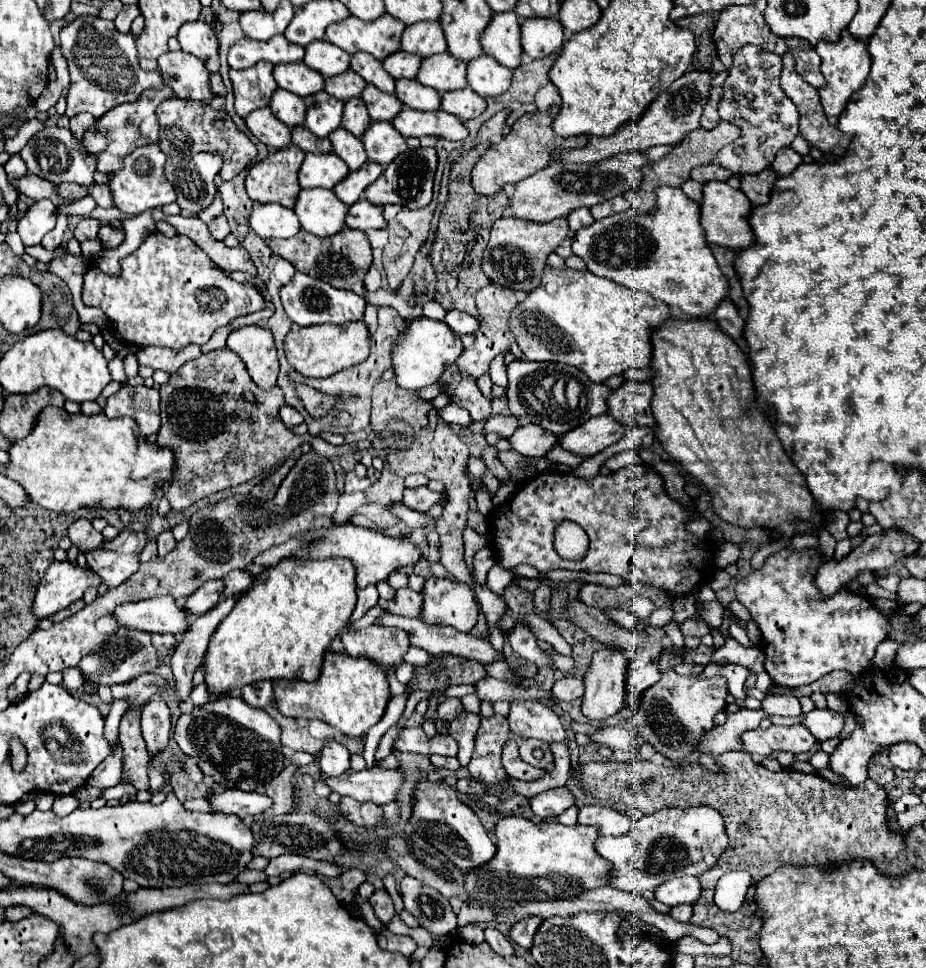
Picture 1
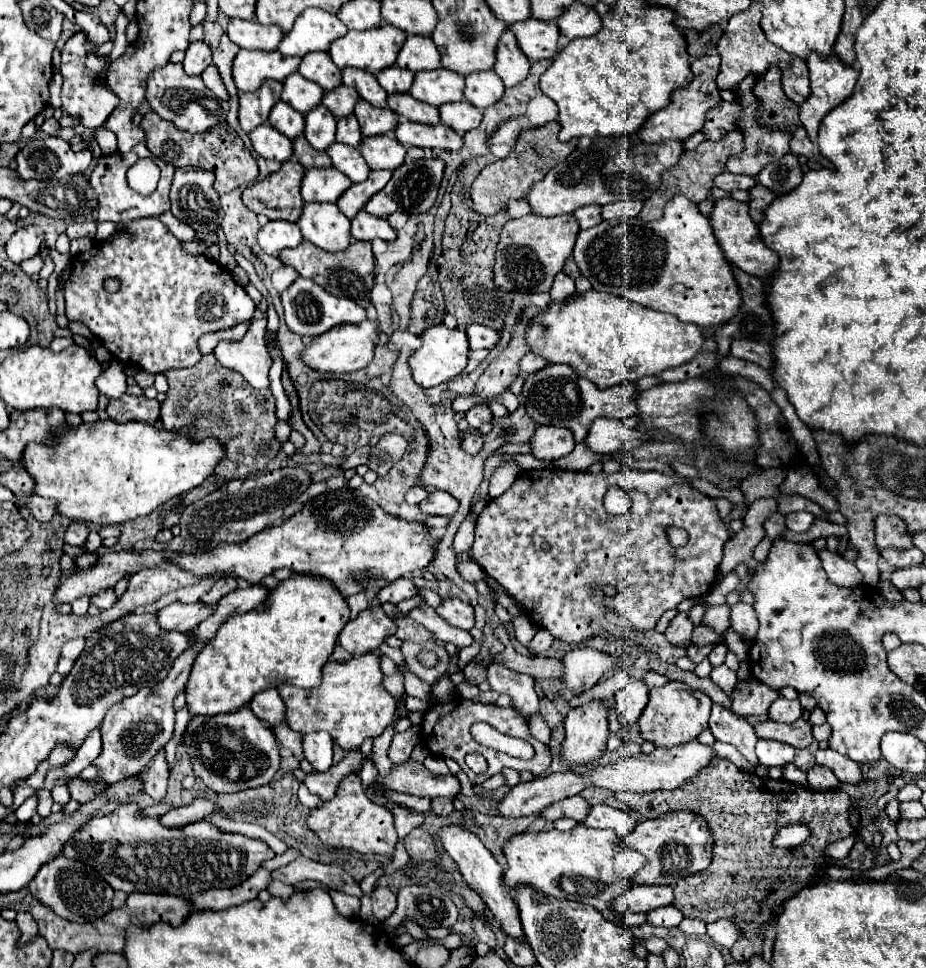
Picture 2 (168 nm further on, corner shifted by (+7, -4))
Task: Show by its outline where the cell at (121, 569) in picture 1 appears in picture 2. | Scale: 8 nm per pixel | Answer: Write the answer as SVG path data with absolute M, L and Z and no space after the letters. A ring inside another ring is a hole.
M105 589L105 591L97 593L97 595L93 595L93 599L91 599L91 605L99 607L99 609L109 609L113 603L115 603L113 589Z

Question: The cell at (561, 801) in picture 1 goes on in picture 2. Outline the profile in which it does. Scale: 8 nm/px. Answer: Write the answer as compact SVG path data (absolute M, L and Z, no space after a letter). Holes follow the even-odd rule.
M575 795L575 797L567 797L563 801L553 803L551 807L547 807L543 811L543 815L545 815L547 821L557 821L561 817L571 817L577 823L583 823L585 821L585 815L589 813L589 807L591 805L587 803L587 799L583 799L581 795Z

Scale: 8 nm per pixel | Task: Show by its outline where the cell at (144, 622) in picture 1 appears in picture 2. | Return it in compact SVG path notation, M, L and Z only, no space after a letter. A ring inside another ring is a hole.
M175 601L175 603L169 603L157 611L159 625L165 631L183 631L183 633L197 627L197 623L205 621L209 615L213 615L213 607L209 607L201 601L191 603L191 605Z

